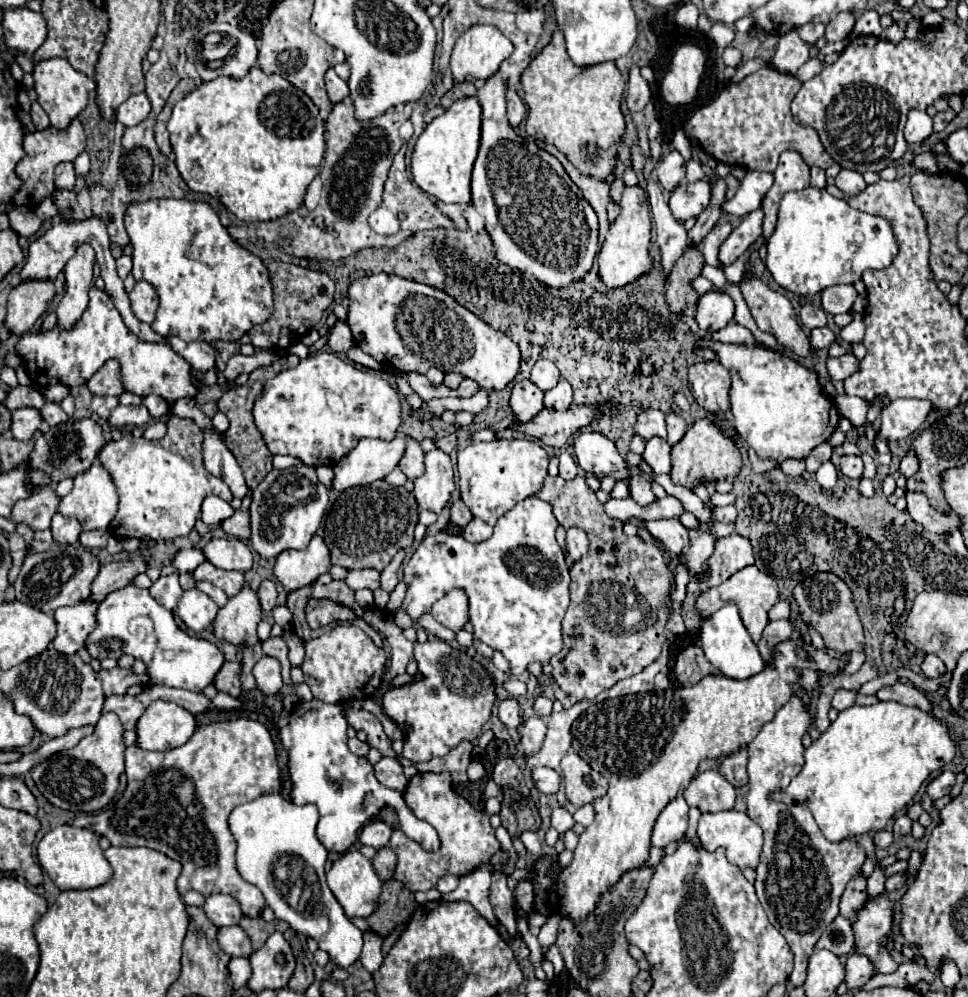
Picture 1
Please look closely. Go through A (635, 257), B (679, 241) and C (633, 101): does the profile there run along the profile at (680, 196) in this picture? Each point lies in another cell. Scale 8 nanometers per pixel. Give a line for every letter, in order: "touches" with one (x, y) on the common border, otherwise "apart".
A: apart
B: touches (673, 214)
C: apart

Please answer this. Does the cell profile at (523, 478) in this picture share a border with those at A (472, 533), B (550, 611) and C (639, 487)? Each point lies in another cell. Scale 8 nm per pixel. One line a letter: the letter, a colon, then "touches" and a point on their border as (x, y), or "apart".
A: touches (484, 521)
B: touches (512, 507)
C: apart

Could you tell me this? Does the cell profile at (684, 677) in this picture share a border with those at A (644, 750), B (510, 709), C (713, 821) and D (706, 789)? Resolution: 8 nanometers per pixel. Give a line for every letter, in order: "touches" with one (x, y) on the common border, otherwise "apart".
A: touches (698, 681)
B: apart
C: apart
D: apart

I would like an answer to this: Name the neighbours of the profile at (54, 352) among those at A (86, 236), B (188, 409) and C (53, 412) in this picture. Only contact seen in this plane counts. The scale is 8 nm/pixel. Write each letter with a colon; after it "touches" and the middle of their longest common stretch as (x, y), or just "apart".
A: touches (125, 323)
B: touches (183, 397)
C: apart

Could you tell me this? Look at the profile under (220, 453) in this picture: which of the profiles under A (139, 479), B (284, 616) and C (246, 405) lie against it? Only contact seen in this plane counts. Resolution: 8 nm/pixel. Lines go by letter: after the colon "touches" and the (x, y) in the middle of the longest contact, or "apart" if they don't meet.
A: touches (209, 471)
B: apart
C: touches (236, 460)

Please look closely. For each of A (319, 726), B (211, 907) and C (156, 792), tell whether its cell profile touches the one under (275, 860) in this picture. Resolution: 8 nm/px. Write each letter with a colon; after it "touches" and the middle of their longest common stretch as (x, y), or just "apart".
A: touches (316, 823)
B: apart
C: touches (236, 844)

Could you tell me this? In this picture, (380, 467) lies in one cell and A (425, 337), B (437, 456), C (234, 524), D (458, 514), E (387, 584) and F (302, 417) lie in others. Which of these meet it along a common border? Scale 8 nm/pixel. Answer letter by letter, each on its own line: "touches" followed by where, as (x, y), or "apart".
A: apart
B: apart
C: apart
D: apart
E: apart
F: touches (369, 438)

